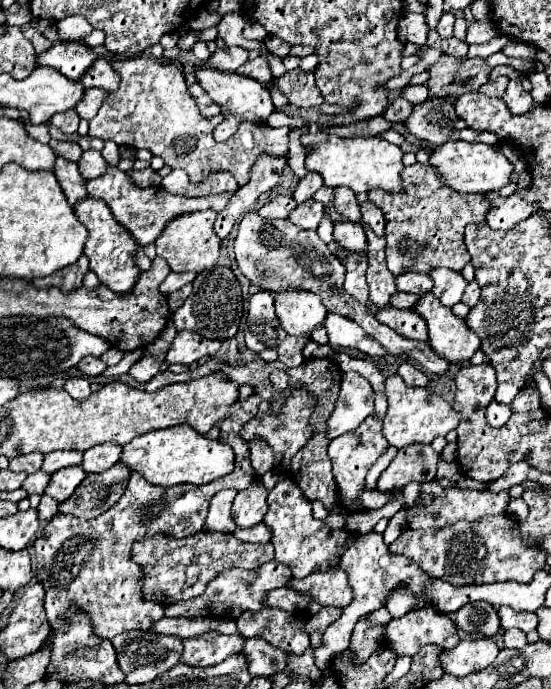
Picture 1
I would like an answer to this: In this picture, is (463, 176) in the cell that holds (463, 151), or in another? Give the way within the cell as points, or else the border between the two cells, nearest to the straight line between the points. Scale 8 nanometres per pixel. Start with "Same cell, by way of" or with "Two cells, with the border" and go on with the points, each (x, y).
Same cell, by way of (467, 164)

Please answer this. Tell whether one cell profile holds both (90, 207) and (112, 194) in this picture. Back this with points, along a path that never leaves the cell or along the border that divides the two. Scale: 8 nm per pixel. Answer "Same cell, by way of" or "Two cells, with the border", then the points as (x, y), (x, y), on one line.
Two cells, with the border (88, 197), (104, 200), (111, 209), (113, 216), (117, 219), (117, 222), (135, 239), (138, 247)

